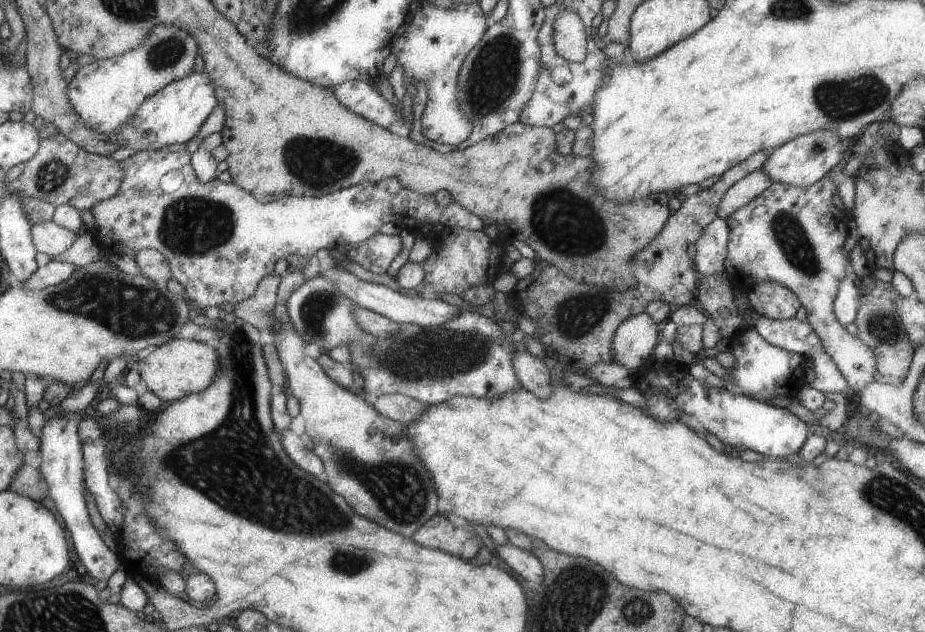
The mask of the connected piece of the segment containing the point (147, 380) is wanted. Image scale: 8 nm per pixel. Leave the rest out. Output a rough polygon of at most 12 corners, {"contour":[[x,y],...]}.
{"contour":[[173,339],[149,351],[143,389],[166,405],[211,385],[213,347]]}

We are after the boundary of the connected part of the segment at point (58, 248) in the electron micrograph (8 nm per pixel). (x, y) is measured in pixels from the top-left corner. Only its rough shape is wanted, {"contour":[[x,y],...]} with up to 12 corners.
{"contour":[[55,222],[33,225],[37,251],[67,252],[78,236]]}

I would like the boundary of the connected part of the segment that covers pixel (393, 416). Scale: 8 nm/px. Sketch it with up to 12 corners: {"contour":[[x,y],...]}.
{"contour":[[399,394],[379,396],[372,404],[384,418],[404,426],[427,405]]}

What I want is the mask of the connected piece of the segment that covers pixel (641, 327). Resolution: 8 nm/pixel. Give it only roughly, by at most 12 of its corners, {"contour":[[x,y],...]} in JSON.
{"contour":[[645,311],[614,334],[613,361],[638,370],[656,346],[660,325]]}

